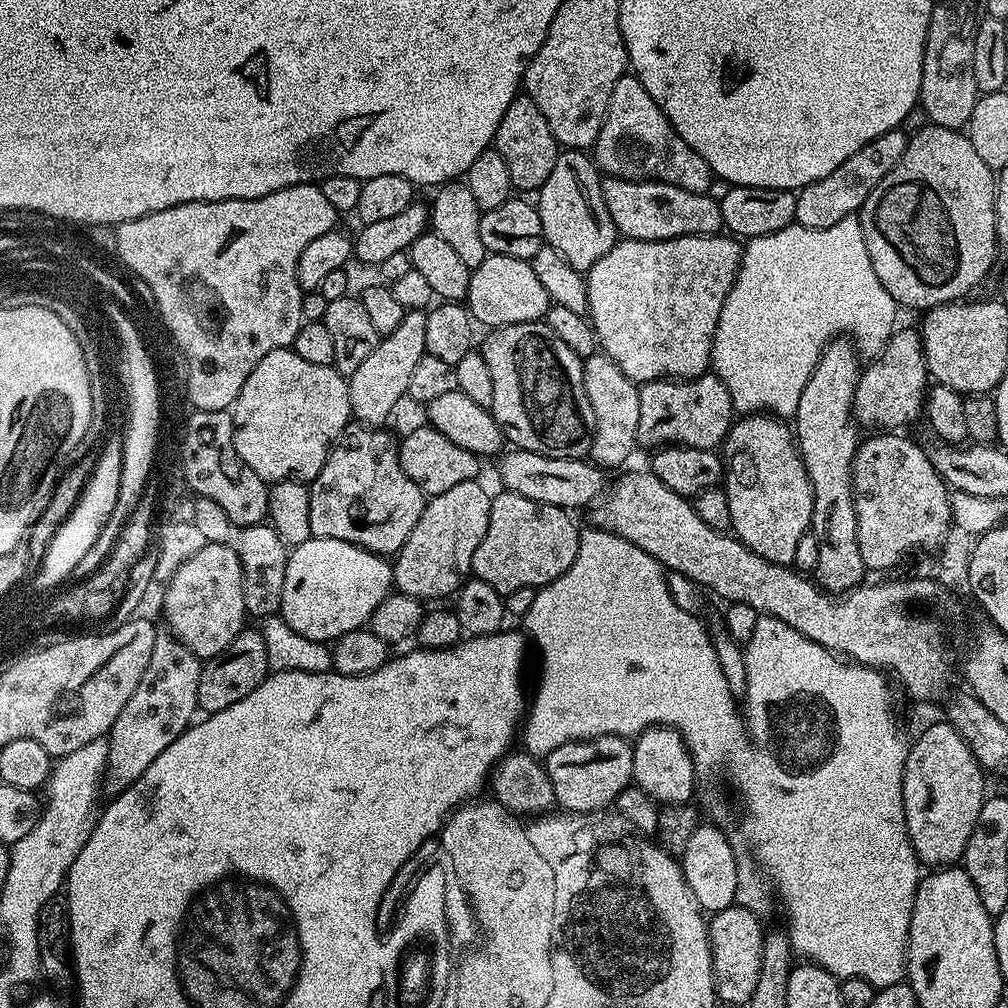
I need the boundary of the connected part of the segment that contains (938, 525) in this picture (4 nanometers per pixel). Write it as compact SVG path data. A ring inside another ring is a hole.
M872 434L856 450L852 463L852 497L858 518L858 548L862 550L865 569L884 572L900 564L911 552L921 548L924 552L935 553L943 549L949 539L948 528L952 523L952 501L950 488L936 473L931 455L920 444L915 444L904 434Z

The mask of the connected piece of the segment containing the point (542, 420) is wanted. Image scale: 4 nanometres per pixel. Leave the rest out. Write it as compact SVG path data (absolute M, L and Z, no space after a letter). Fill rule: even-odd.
M539 320L525 324L507 324L505 328L493 328L487 333L482 351L490 379L494 382L494 402L490 409L493 418L504 429L504 439L516 448L542 454L550 458L578 460L592 451L588 435L594 428L594 410L584 385L584 360L566 342L561 342L550 326Z

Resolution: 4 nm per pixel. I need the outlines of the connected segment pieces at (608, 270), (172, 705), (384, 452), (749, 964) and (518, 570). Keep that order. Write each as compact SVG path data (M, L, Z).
M717 234L715 236L679 236L669 240L626 240L617 239L616 244L594 266L588 269L588 316L592 329L596 331L596 338L603 355L609 356L615 364L626 374L626 378L636 381L637 385L646 384L649 380L666 380L669 378L691 378L703 376L709 371L712 362L712 343L716 333L716 323L722 314L722 306L730 294L744 257L741 241L731 234Z
M167 630L157 631L150 662L138 681L130 702L122 706L122 714L114 718L114 726L107 734L108 764L104 767L102 788L115 798L135 784L142 774L193 723L197 715L196 695L202 661L189 648Z
M356 426L345 431L344 435L332 445L322 470L311 481L308 497L310 498L310 530L313 536L338 538L342 542L356 544L367 552L388 558L400 551L401 546L410 538L418 518L422 514L426 497L406 474L400 465L397 441L391 440L386 431L375 427Z
M733 906L722 910L721 912L715 913L708 920L708 937L710 938L710 946L712 947L712 969L714 970L714 986L716 987L716 998L717 1001L723 1002L724 1000L728 1004L744 1004L747 1005L751 1001L752 995L754 994L754 988L758 986L758 976L762 970L762 946L764 945L764 938L766 935L766 928L760 925L761 917L757 913L751 912L749 908L742 908L739 906Z
M507 490L495 493L490 526L486 526L486 535L478 542L478 550L474 550L471 575L502 594L523 588L539 590L554 582L578 558L581 529L568 516L569 509L534 502L534 498L522 498L522 494Z

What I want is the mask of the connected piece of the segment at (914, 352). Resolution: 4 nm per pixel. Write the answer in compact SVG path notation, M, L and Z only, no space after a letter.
M901 327L893 332L880 355L863 369L856 387L852 415L868 430L900 430L903 424L921 419L924 397L928 395L930 377L924 357L924 341L917 329Z

